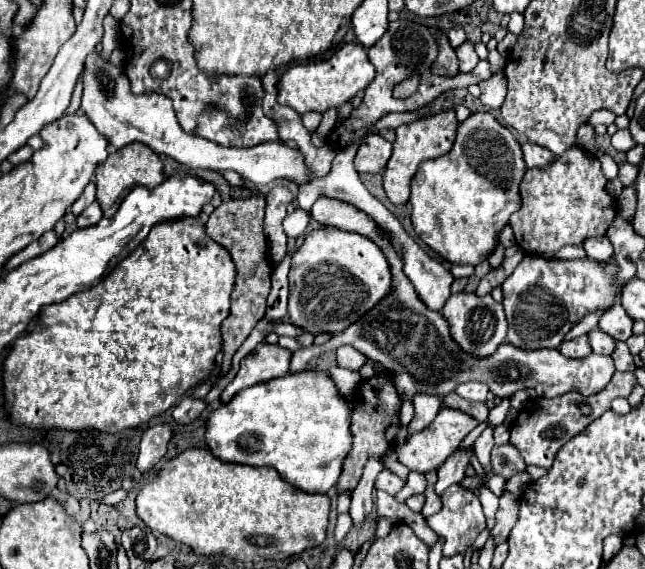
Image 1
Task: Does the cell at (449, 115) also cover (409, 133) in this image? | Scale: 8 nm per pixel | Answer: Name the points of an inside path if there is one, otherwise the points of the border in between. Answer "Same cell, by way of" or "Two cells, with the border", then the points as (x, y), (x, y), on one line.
Same cell, by way of (430, 122)

